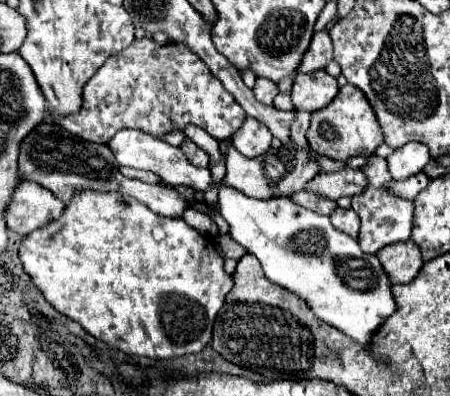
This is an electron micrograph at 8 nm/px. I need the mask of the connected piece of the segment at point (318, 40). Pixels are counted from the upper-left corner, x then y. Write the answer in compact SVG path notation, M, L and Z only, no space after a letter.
M323 29L313 35L313 41L311 41L307 53L303 55L301 65L299 65L299 73L325 69L331 59L333 59L333 43L331 43L327 29Z

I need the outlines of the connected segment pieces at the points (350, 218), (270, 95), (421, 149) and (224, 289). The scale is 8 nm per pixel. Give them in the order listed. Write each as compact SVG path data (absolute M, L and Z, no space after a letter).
M337 207L331 213L331 223L333 223L335 229L351 235L353 239L359 233L359 217L357 217L357 213L353 209L341 209L341 207Z
M257 79L255 87L253 87L253 93L255 93L255 99L259 103L273 105L273 99L275 99L275 95L279 91L277 91L277 85L273 81L269 81L269 79Z
M405 143L403 147L395 149L387 157L389 173L397 181L405 181L411 175L423 171L429 161L431 161L431 155L423 143Z
M77 191L57 221L35 229L23 239L19 259L33 283L61 315L77 321L89 335L113 349L157 361L201 353L211 341L215 315L235 285L233 277L223 269L223 257L213 239L189 227L183 219L161 217L121 193Z

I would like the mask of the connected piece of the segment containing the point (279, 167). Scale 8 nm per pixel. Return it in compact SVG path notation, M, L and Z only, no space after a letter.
M297 111L295 121L291 125L291 139L287 145L281 145L279 149L269 149L265 155L247 159L241 155L233 145L229 145L229 159L227 159L227 175L223 183L243 191L249 197L255 199L271 199L281 195L293 195L305 187L309 179L313 179L319 173L319 163L315 163L315 153L309 149L307 143L307 129L311 125L311 113Z

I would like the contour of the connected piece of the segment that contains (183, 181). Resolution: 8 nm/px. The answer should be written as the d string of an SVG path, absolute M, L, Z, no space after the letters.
M123 129L119 131L109 143L107 143L117 159L119 165L129 165L135 169L147 169L153 171L155 175L161 177L161 181L169 183L169 185L189 185L197 191L207 191L207 187L211 187L211 173L203 167L195 167L187 161L187 157L181 153L179 147L171 147L143 131L131 131L131 129Z

